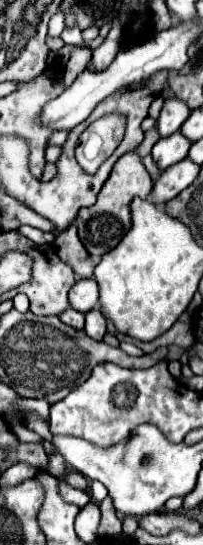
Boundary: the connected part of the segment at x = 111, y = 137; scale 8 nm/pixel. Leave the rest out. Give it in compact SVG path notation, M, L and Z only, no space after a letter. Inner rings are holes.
M106 116L92 122L80 136L76 146L76 160L88 174L96 174L100 164L110 158L124 138L124 118Z

